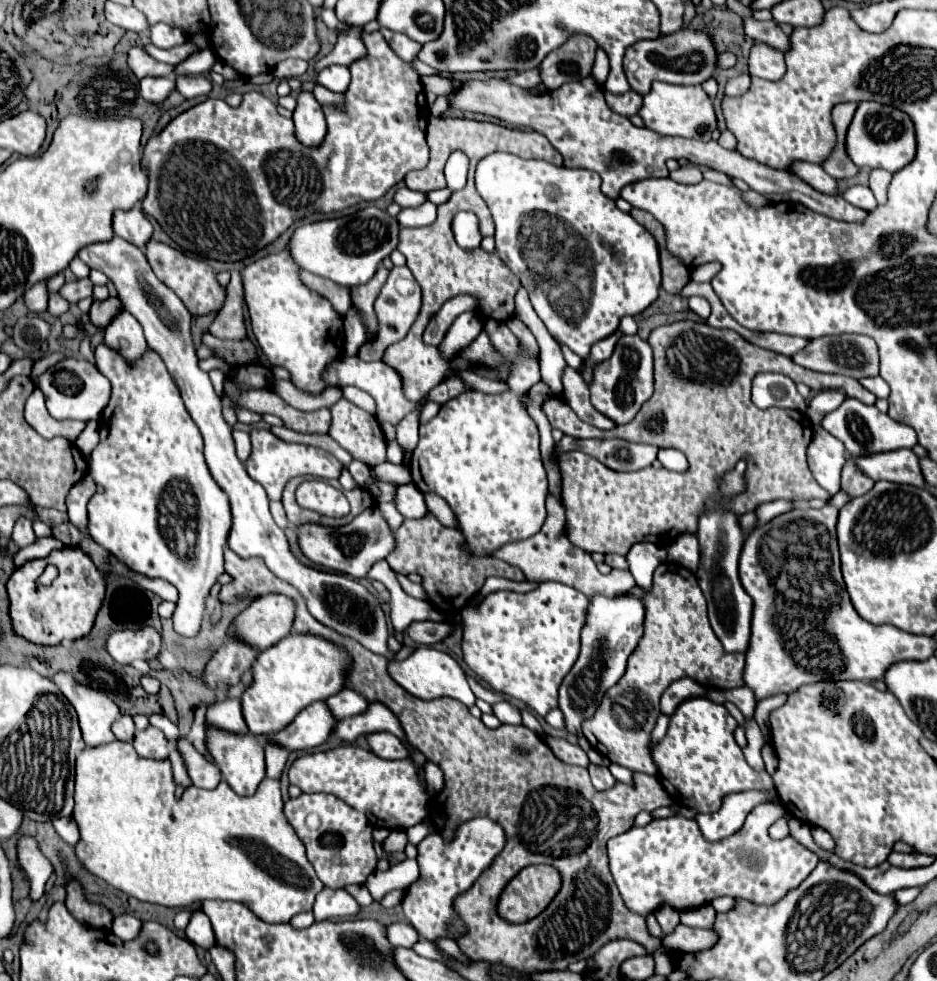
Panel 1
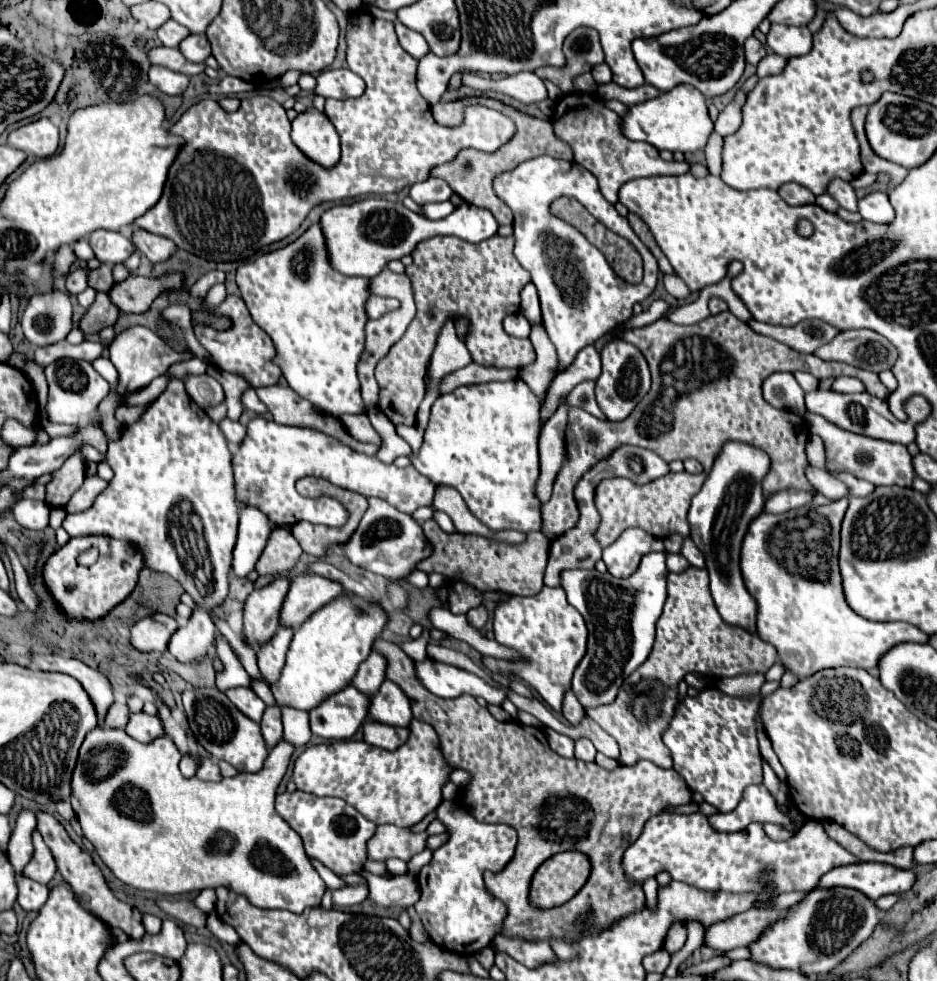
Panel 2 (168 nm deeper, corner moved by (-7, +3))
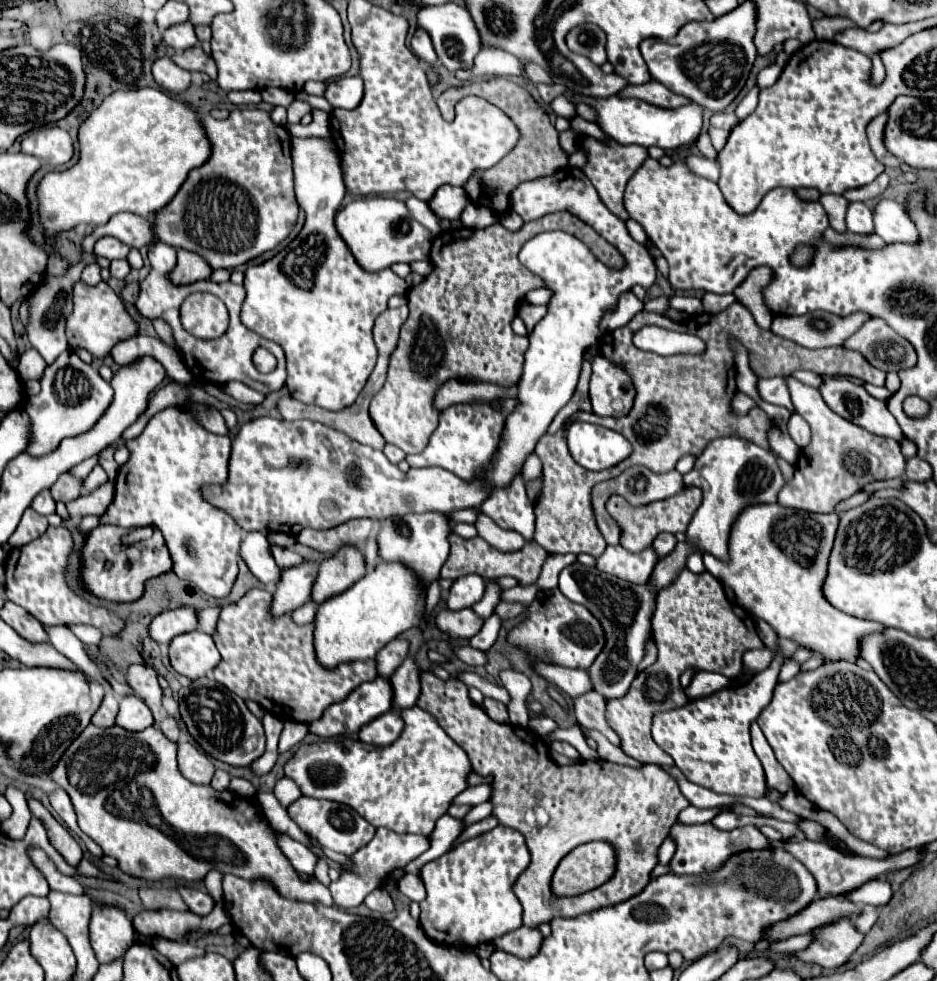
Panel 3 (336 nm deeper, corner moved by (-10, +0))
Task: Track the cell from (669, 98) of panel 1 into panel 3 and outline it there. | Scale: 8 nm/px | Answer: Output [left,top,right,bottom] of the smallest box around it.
[571,96,703,150]

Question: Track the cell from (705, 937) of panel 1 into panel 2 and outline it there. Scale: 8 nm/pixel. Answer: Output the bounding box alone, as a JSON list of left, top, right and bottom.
[706,909,784,951]

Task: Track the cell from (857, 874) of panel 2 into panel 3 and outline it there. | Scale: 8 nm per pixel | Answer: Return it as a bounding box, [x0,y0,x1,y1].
[847,880,893,906]

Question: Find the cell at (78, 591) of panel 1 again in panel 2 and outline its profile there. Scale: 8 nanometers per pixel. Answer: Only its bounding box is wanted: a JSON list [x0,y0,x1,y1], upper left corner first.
[44,535,142,619]

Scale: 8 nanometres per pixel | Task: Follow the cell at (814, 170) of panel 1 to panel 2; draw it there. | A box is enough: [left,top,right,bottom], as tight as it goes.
[828,179,858,211]

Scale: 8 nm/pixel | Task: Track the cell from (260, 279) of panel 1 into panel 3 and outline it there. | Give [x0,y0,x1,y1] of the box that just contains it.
[241,138,407,410]

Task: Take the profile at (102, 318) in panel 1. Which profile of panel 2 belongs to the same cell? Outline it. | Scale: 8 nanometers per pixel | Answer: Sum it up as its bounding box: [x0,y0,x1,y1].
[110,271,184,315]

